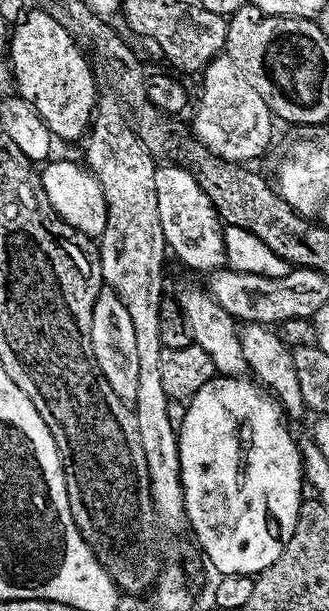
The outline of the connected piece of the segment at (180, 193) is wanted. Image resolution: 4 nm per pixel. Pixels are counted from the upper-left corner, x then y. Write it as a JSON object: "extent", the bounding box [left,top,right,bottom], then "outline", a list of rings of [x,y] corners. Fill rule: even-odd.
{"extent":[154,163,225,271],"outline":[[[164,163],[154,175],[158,191],[158,215],[162,219],[164,244],[184,265],[207,271],[225,268],[224,229],[212,200],[202,191],[198,179],[179,163]]]}

